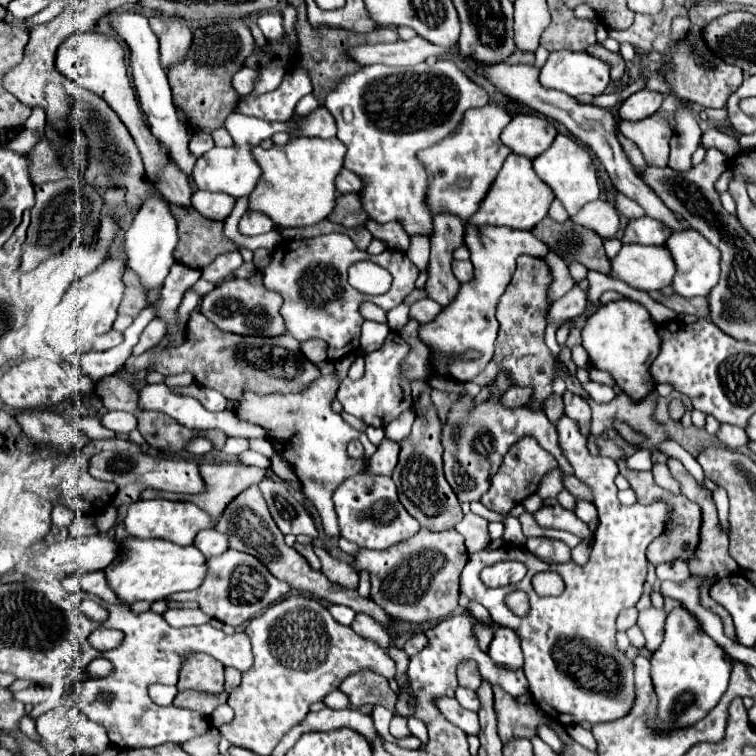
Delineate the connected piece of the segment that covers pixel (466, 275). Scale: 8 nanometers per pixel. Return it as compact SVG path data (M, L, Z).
M454 260L454 262L452 262L452 270L454 270L454 276L456 276L460 282L472 280L472 270L470 270L470 262L468 262L468 260Z

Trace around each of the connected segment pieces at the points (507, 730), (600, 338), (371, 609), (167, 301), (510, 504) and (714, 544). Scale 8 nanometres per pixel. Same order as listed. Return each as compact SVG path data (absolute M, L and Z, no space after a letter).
M498 686L494 688L494 710L498 720L498 736L502 742L516 740L516 736L532 738L536 736L538 724L550 722L550 718L544 712L540 712L536 704L520 706L508 692L504 692Z
M622 298L600 306L592 316L586 318L586 324L582 328L582 346L588 352L594 368L610 372L616 384L626 394L640 400L654 388L648 368L656 358L658 346L660 346L660 338L656 330L658 326L652 322L644 306L628 298Z
M256 484L252 488L246 488L240 496L236 496L236 500L232 500L226 506L224 514L220 516L220 520L216 524L216 530L224 532L228 536L228 542L230 542L232 550L240 550L240 552L256 556L262 564L266 564L266 568L276 578L286 580L292 588L296 588L300 592L308 592L310 596L314 596L318 600L326 600L326 602L332 602L332 604L344 604L344 606L354 608L356 612L366 612L372 618L376 618L384 628L388 628L390 618L384 614L384 610L380 606L376 606L370 598L362 598L356 590L348 590L348 588L340 588L338 584L332 584L322 572L312 570L308 566L308 562L294 548L284 544L284 536L278 530L278 526L274 524L274 520L268 512L268 506L262 498L262 492Z
M174 264L170 274L166 276L166 282L160 290L160 306L158 306L158 316L162 316L168 322L168 330L174 330L178 326L178 316L176 316L176 308L180 306L184 292L196 284L196 280L200 278L200 270L188 268L184 264Z
M524 436L524 440L518 440L504 456L504 462L502 466L498 468L498 472L494 474L492 478L492 486L490 490L482 496L482 504L490 510L496 510L496 512L502 512L506 514L510 508L514 508L516 504L520 504L524 498L528 498L530 494L534 494L538 490L538 484L542 480L542 476L556 468L556 458L546 452L536 440L532 440L532 436Z
M669 458L666 463L668 468L670 468L670 472L672 472L672 476L682 484L684 496L690 498L692 502L700 504L700 506L702 506L702 512L704 512L704 518L702 518L702 540L700 540L700 546L698 546L696 554L694 554L692 560L688 562L688 564L690 564L690 574L696 576L696 578L700 578L700 582L702 582L702 584L700 584L700 604L702 604L704 608L714 610L714 612L722 618L722 622L724 622L724 634L736 642L736 630L734 630L734 624L732 624L730 614L728 614L720 604L714 604L714 600L712 600L710 594L708 594L710 588L712 588L712 584L714 584L716 580L720 580L722 576L732 576L732 574L738 572L738 564L736 564L736 562L732 560L732 556L728 554L728 536L726 536L724 532L720 532L720 524L718 524L718 516L716 516L716 504L714 504L714 500L696 484L696 480L690 476L690 472L686 472L686 468L684 468L680 461Z

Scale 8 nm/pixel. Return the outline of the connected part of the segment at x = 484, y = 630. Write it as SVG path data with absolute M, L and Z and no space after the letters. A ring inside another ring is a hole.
M470 614L470 620L472 620L472 626L474 626L474 632L476 632L476 642L478 642L478 648L480 650L486 650L490 640L492 640L492 628L490 626L484 626L484 624L478 624L474 622L474 616Z

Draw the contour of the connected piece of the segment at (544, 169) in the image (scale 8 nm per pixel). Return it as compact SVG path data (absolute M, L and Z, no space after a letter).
M558 134L548 150L544 150L538 158L534 158L534 170L538 172L538 178L548 184L554 192L554 196L564 204L568 215L574 216L578 210L596 200L600 196L600 184L596 178L596 170L592 166L592 158L584 146L580 146L572 136Z

